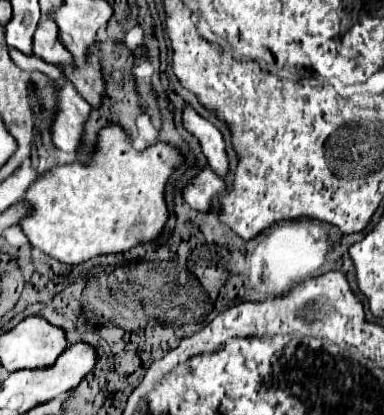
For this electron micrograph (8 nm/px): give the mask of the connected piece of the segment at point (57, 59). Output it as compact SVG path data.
M53 19L39 21L33 38L33 56L57 67L75 67L73 55L63 47L63 43L59 43L59 27Z

